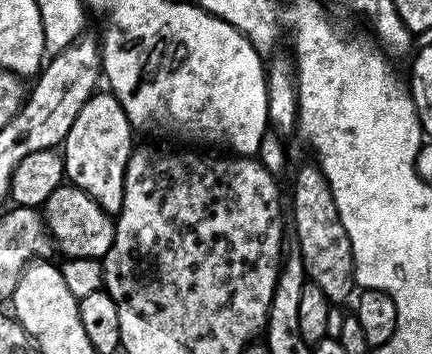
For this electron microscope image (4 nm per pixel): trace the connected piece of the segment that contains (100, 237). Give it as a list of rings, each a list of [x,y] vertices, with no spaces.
[[[69,184],[58,186],[56,192],[52,192],[52,196],[48,196],[48,200],[40,207],[40,213],[46,221],[48,232],[54,237],[57,253],[66,254],[62,256],[67,259],[101,260],[105,258],[108,248],[112,248],[115,219],[108,212],[104,212],[104,208],[100,208],[100,204],[96,204],[96,200],[92,200],[92,196],[88,196],[88,192],[84,192],[80,188]]]

